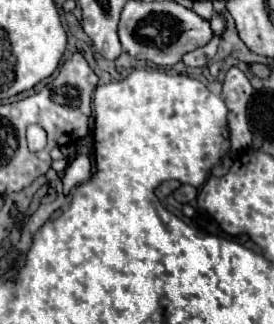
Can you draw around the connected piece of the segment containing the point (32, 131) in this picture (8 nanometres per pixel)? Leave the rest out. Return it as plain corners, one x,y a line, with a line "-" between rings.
29,125
27,127
27,145
29,145
29,151
37,153
45,147
47,143
47,135
45,135
45,129
43,127
37,127
37,125

